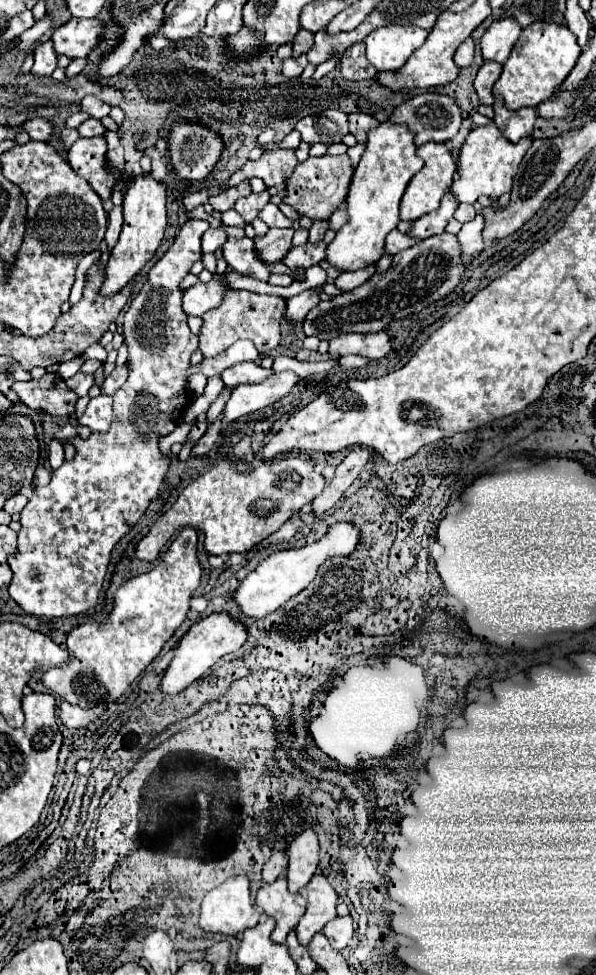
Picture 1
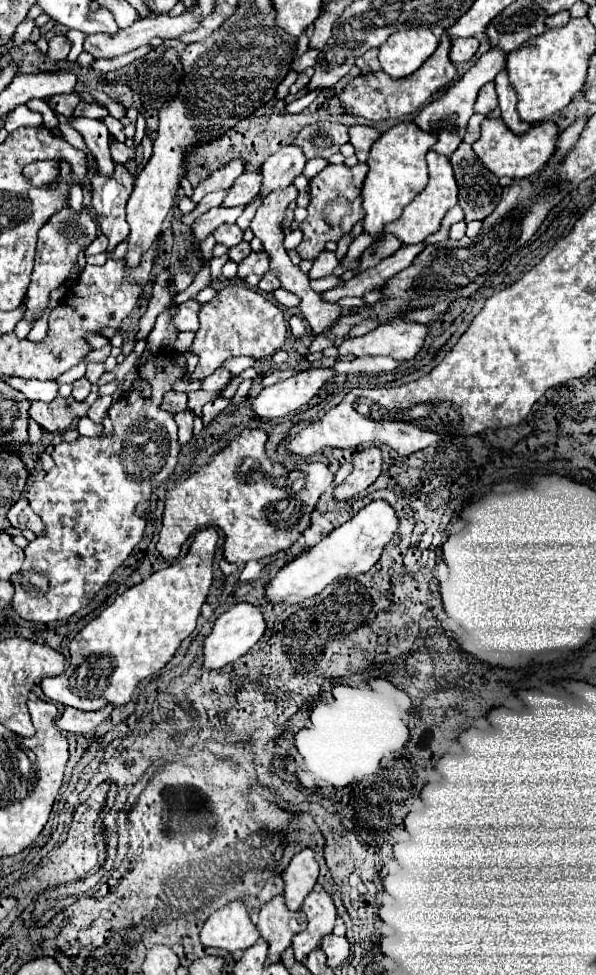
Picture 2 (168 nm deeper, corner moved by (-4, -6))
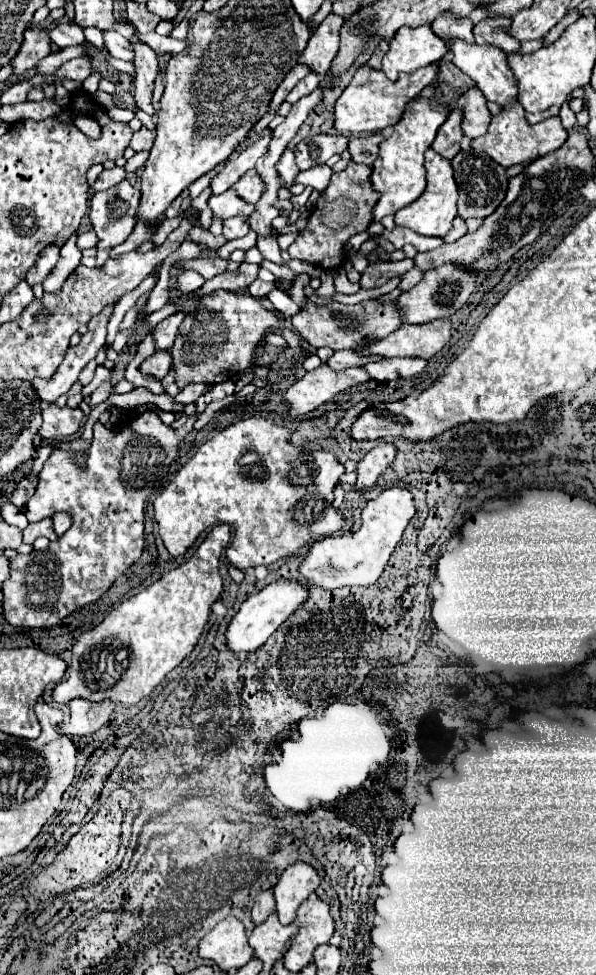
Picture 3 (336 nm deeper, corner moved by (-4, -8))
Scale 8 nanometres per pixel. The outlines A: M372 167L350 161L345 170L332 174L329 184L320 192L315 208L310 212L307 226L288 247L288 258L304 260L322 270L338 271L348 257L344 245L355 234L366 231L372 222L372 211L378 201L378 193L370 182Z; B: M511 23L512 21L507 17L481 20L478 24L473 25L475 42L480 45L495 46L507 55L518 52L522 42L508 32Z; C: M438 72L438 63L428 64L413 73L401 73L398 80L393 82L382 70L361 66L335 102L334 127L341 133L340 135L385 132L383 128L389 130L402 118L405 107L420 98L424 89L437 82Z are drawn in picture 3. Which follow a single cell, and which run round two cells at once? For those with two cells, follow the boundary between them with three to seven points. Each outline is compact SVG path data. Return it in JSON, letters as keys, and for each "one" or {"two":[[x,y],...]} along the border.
{"A":"one","B":"one","C":"one"}

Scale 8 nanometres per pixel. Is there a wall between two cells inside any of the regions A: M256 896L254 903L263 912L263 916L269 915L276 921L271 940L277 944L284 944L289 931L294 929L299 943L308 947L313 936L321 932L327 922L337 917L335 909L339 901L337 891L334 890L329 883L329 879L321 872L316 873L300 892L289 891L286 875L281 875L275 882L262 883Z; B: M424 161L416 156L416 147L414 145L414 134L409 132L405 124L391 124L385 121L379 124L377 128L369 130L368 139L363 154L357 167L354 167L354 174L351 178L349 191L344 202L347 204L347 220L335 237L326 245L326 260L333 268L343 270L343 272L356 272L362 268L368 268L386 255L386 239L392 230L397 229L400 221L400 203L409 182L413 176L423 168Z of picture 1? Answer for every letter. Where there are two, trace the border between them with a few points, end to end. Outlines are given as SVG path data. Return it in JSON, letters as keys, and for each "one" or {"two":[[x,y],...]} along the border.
{"A":{"two":[[299,893],[305,898],[306,906],[305,911],[294,928]]},"B":"one"}

